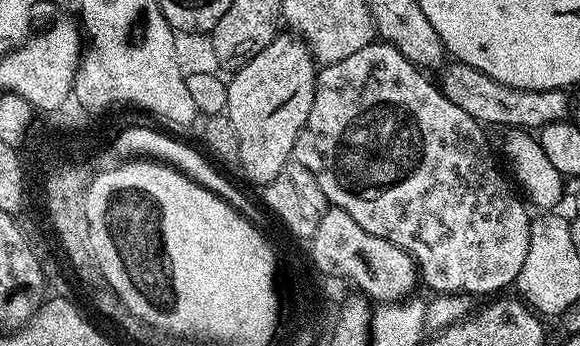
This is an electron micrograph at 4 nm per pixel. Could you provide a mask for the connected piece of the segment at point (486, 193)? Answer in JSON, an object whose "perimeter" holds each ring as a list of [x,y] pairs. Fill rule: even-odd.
{"perimeter":[[[374,40],[366,48],[358,48],[358,52],[354,52],[354,56],[346,56],[346,60],[327,63],[317,73],[314,104],[310,104],[310,116],[306,116],[306,124],[292,149],[292,158],[313,173],[318,187],[322,188],[322,192],[335,209],[350,212],[352,219],[362,228],[366,228],[368,234],[378,236],[382,240],[390,240],[390,244],[405,250],[412,257],[419,281],[423,285],[425,282],[432,292],[437,295],[496,296],[507,291],[504,289],[515,283],[516,277],[522,271],[522,264],[525,263],[527,248],[530,246],[529,207],[518,193],[517,187],[510,181],[509,175],[504,175],[496,167],[496,158],[488,147],[487,136],[484,135],[485,127],[466,112],[462,112],[462,108],[458,108],[458,104],[449,100],[443,89],[437,83],[435,86],[424,74],[427,73],[421,67],[406,60],[406,56],[398,52],[398,48],[383,40]]]}

